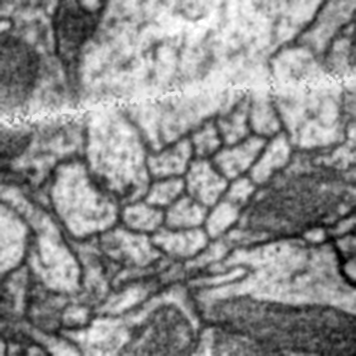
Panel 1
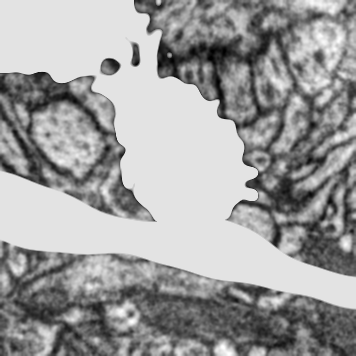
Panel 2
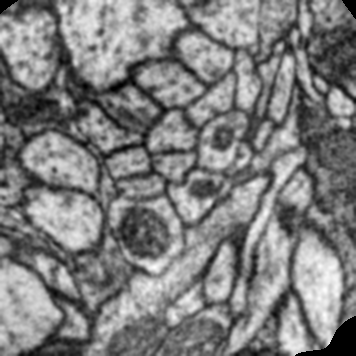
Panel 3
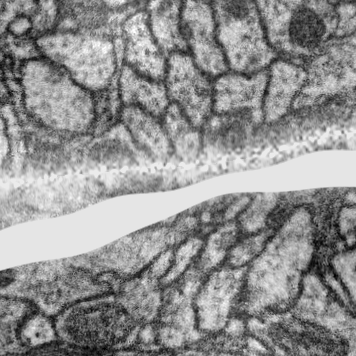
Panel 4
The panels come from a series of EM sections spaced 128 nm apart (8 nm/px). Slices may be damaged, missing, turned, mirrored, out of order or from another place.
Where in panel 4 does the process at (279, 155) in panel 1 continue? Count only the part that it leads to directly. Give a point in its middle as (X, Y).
(287, 80)

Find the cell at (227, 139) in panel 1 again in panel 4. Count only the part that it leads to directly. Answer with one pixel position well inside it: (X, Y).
(198, 24)

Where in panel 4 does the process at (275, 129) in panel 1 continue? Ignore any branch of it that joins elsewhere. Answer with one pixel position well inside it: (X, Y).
(240, 32)

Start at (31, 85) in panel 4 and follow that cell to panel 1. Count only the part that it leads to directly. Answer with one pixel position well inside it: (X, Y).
(83, 210)

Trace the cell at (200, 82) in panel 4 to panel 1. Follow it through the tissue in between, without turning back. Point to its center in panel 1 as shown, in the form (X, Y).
(205, 184)

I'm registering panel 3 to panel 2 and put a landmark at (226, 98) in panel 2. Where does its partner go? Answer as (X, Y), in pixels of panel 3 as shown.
(172, 104)

